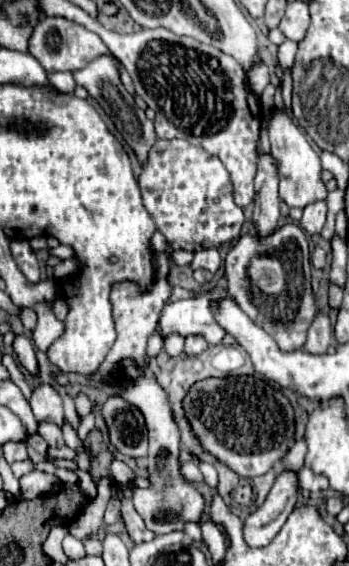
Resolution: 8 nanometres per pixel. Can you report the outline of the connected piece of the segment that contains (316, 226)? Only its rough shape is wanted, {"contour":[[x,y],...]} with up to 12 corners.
{"contour":[[327,203],[307,205],[301,225],[309,235],[321,233]]}

